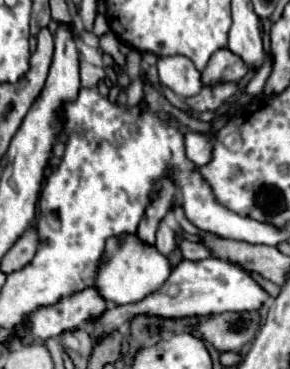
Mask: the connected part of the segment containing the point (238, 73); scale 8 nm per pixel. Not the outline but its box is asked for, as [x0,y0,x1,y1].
[203,48,247,84]

